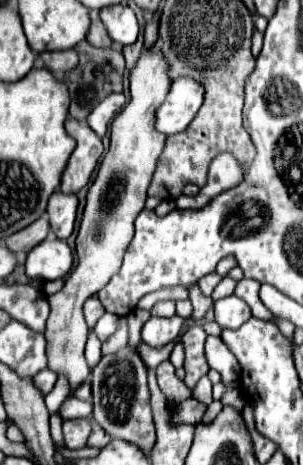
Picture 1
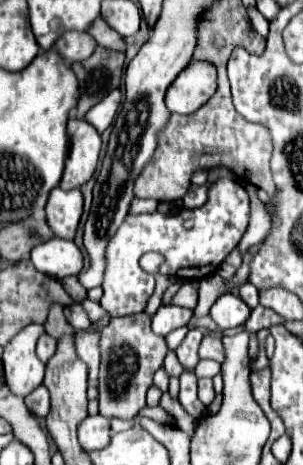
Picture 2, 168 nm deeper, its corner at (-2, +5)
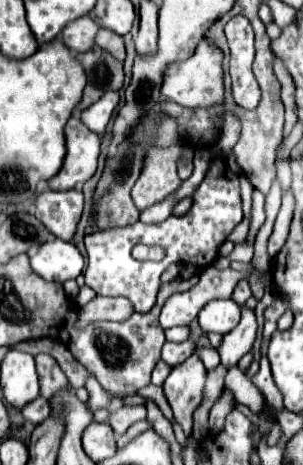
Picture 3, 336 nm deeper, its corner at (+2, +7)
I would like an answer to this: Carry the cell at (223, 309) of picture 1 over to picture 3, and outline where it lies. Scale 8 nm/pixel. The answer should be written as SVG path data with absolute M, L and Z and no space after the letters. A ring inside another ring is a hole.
M216 299L204 305L198 313L198 321L202 331L214 331L220 335L230 333L240 321L240 305L232 299Z

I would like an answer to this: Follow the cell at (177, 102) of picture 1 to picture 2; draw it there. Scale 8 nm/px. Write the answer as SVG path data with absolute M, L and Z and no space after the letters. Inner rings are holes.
M192 61L168 87L166 107L174 113L194 113L216 93L216 67L208 61Z

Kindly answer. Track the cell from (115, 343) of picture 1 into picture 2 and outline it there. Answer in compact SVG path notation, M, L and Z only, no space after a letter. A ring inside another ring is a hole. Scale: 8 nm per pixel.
M96 331L96 333L84 333L84 335L80 335L76 339L76 353L88 365L88 381L90 383L98 379L98 363L100 363L98 335L100 335L100 331Z

